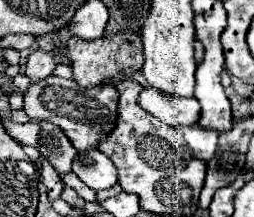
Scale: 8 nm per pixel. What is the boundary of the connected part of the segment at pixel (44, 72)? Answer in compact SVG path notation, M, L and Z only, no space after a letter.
M34 49L28 57L28 65L26 65L26 75L30 77L30 81L38 81L42 77L48 77L52 75L54 71L54 57L50 51L44 51L44 49Z

